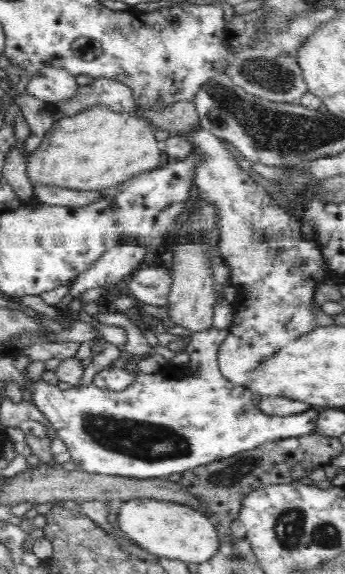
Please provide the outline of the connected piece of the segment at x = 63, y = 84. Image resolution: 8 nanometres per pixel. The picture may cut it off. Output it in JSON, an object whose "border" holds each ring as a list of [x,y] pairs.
{"border":[[[46,64],[30,77],[21,94],[30,94],[46,103],[70,98],[78,86],[76,76],[57,64]]]}

